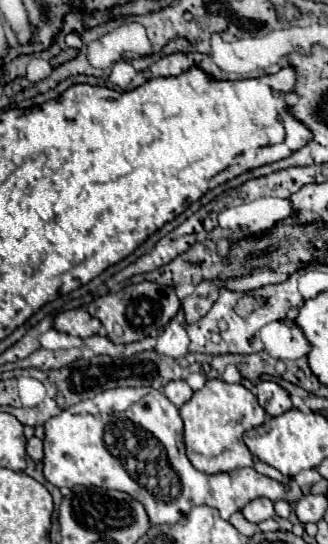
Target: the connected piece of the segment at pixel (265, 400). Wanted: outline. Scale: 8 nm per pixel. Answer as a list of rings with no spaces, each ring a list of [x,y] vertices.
[[[260,380],[256,388],[258,388],[258,402],[270,416],[280,416],[292,408],[290,394],[280,384],[272,380]]]

